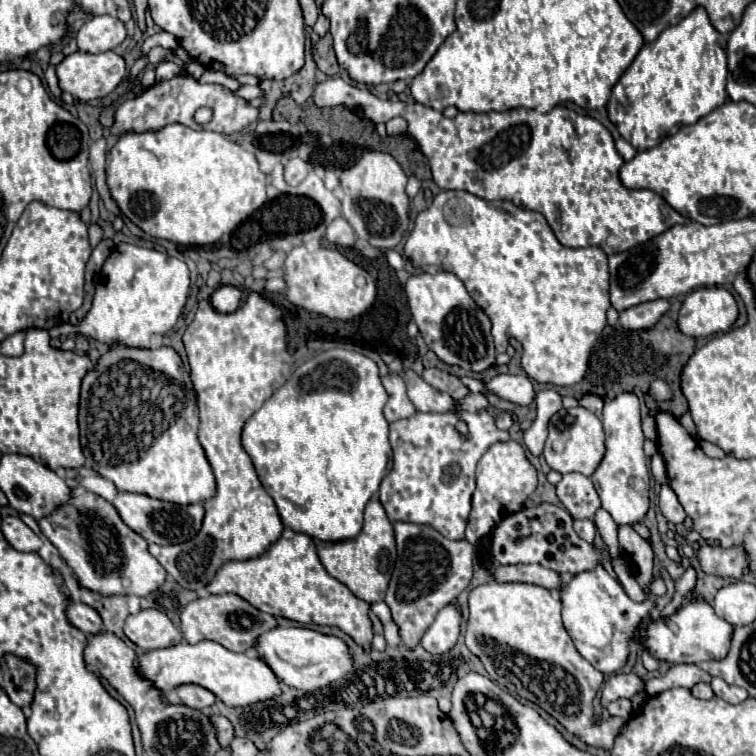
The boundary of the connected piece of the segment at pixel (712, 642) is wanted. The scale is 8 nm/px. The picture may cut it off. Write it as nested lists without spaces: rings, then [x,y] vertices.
[[[689,602],[679,612],[671,614],[665,620],[653,620],[653,622],[641,622],[641,628],[645,630],[643,646],[649,648],[649,652],[659,658],[667,660],[671,664],[679,662],[691,662],[699,664],[705,660],[723,660],[729,654],[731,638],[733,638],[733,626],[725,622],[723,618],[717,618],[713,608],[705,602]]]

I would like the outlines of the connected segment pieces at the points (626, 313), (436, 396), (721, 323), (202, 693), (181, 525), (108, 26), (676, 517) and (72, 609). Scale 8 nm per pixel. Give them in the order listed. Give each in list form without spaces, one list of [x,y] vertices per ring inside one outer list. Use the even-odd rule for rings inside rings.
[[[653,300],[653,302],[645,302],[639,306],[633,306],[629,310],[623,310],[619,314],[619,324],[625,330],[649,330],[653,328],[661,316],[671,308],[669,300]]]
[[[405,370],[403,380],[407,384],[407,396],[419,412],[451,412],[453,410],[455,400],[449,398],[449,394],[443,394],[443,392],[431,388],[413,370]]]
[[[721,286],[693,290],[681,306],[679,328],[693,338],[727,332],[739,316],[733,294]]]
[[[179,686],[175,690],[175,698],[181,704],[185,704],[189,708],[195,708],[195,710],[211,708],[215,704],[215,700],[217,700],[209,690],[201,688],[201,686]]]
[[[119,492],[117,498],[113,500],[113,506],[117,508],[119,516],[123,522],[135,530],[139,536],[143,536],[147,542],[153,544],[179,544],[189,540],[189,528],[191,528],[191,538],[197,534],[201,528],[203,520],[203,504],[189,504],[189,506],[179,506],[171,502],[161,502],[143,494],[129,494],[129,492]],[[191,518],[191,524],[189,524]]]
[[[93,16],[77,32],[81,52],[99,54],[113,50],[125,40],[125,24],[113,16]]]
[[[669,484],[661,486],[661,494],[659,494],[659,508],[663,512],[663,516],[673,522],[673,524],[681,524],[685,520],[685,510],[677,500],[677,494],[671,490]]]
[[[67,600],[65,612],[67,612],[69,624],[75,626],[75,628],[79,628],[87,636],[93,636],[93,634],[97,634],[97,632],[103,630],[103,622],[101,622],[99,614],[91,606],[87,606],[87,604]]]

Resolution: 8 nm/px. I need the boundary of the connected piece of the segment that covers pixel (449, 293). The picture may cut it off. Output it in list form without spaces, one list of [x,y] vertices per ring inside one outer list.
[[[439,272],[439,274],[417,274],[411,276],[405,284],[405,294],[409,302],[409,310],[413,320],[419,326],[419,332],[423,334],[425,344],[429,350],[437,354],[439,360],[451,366],[461,366],[471,372],[483,372],[495,364],[495,346],[493,346],[493,336],[491,336],[491,322],[485,316],[485,312],[475,304],[475,300],[469,296],[465,290],[465,284],[451,272]]]

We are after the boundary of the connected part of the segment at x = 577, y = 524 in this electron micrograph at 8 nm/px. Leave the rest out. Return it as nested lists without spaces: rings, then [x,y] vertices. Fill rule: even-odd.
[[[575,520],[575,522],[573,522],[573,528],[575,528],[575,532],[577,532],[583,540],[593,542],[593,538],[595,538],[595,524],[593,524],[591,520]]]

